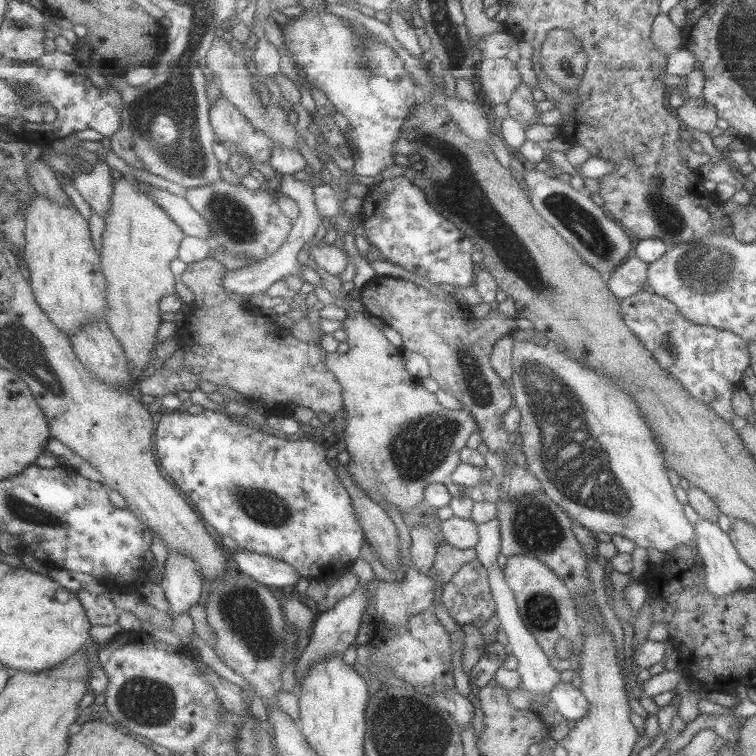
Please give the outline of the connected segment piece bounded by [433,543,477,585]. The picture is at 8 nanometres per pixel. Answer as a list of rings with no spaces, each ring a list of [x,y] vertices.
[[[445,543],[437,548],[437,554],[434,562],[436,569],[436,577],[438,577],[444,585],[454,577],[454,574],[466,563],[477,559],[475,548],[461,550]]]

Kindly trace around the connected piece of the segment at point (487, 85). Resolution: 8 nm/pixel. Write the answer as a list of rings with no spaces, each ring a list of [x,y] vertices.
[[[484,58],[477,65],[476,78],[482,83],[482,98],[488,106],[507,104],[523,82],[516,64],[506,58]]]

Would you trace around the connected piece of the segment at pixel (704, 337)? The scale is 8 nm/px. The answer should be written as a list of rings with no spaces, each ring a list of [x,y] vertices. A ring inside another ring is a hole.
[[[642,290],[619,303],[624,323],[654,355],[660,367],[680,381],[694,399],[706,403],[717,415],[732,422],[736,415],[732,408],[732,393],[743,388],[742,374],[752,364],[748,343],[728,330],[687,320],[672,301],[654,292]]]

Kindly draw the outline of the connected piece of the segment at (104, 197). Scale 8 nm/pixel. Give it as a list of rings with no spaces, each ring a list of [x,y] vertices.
[[[99,154],[98,162],[90,174],[79,173],[74,178],[74,186],[84,196],[85,200],[93,207],[99,216],[108,220],[112,201],[116,192],[115,172],[112,166],[106,162],[103,155]]]

